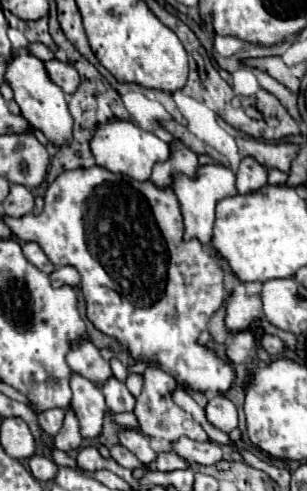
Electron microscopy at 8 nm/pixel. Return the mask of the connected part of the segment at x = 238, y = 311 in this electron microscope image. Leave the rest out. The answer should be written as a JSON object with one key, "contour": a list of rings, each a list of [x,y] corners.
{"contour":[[[238,283],[228,299],[228,311],[226,311],[226,327],[230,331],[246,329],[254,319],[264,317],[260,297],[248,297],[242,283]]]}

